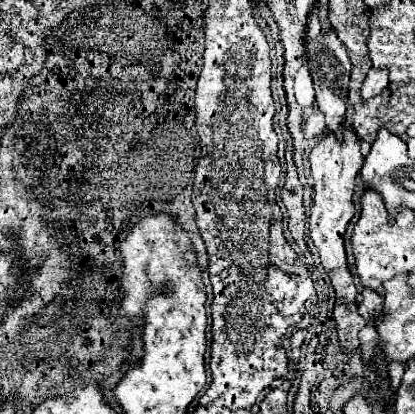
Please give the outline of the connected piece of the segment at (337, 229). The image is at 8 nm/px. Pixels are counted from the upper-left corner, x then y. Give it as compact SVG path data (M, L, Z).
M343 124L343 138L339 140L331 130L315 144L315 148L309 154L309 164L311 164L311 176L315 180L313 190L317 192L313 198L311 206L311 216L309 216L309 228L311 228L311 238L315 246L319 248L321 264L327 272L327 276L333 282L337 302L335 302L335 312L333 318L337 322L337 334L341 340L341 346L347 352L353 352L359 348L359 338L357 332L365 326L365 320L357 312L357 290L353 284L353 278L347 270L347 260L345 260L345 246L343 246L343 234L347 230L349 220L355 214L353 208L353 186L355 186L355 176L361 170L363 164L363 154L361 154L361 144L363 140Z

